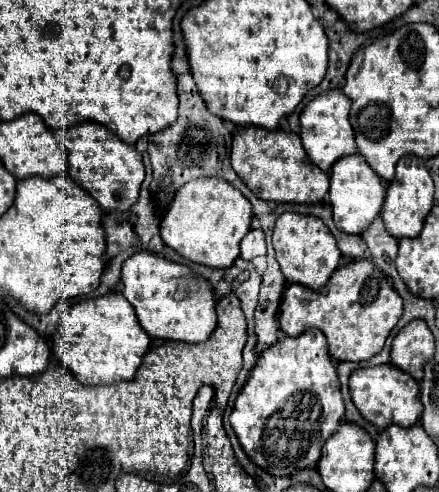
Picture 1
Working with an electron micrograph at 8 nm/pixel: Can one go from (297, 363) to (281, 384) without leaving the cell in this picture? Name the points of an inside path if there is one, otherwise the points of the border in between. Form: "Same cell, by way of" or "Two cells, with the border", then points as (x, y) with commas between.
Same cell, by way of (286, 376)

